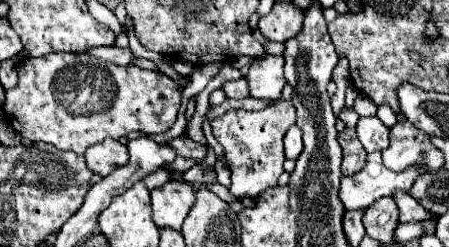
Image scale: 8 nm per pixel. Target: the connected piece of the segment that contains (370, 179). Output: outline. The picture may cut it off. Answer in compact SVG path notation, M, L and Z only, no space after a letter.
M372 152L360 172L350 178L342 178L340 200L346 210L368 208L382 196L392 196L394 192L410 192L416 178L424 172L422 166L414 164L402 172L392 172L384 166L380 152Z

